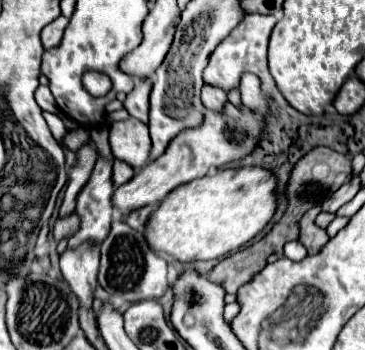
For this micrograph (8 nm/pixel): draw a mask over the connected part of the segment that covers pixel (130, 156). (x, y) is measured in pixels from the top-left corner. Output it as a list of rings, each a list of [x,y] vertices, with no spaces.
[[[136,118],[114,122],[110,128],[110,148],[116,158],[138,170],[146,164],[152,148],[148,126],[144,122],[136,122]]]

